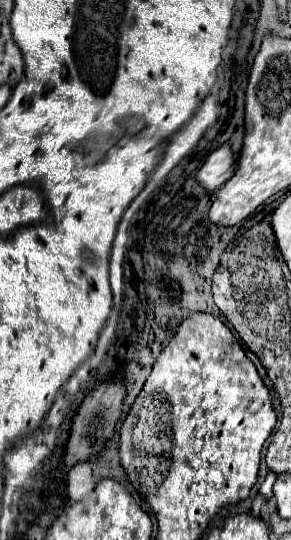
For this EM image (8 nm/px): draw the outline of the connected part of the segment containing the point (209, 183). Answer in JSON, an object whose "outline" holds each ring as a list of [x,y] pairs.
{"outline":[[[225,144],[207,156],[205,164],[197,172],[197,182],[207,192],[213,194],[233,176],[233,172],[235,172],[235,156],[231,148]]]}

